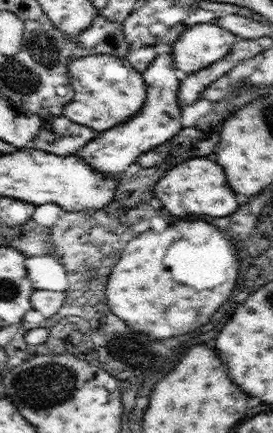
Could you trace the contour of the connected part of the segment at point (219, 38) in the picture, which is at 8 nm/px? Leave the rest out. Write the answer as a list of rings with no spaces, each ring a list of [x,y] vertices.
[[[198,23],[172,44],[174,65],[187,75],[222,59],[234,45],[234,34],[215,23]]]

